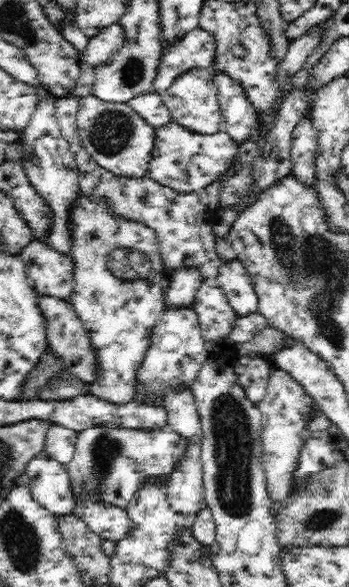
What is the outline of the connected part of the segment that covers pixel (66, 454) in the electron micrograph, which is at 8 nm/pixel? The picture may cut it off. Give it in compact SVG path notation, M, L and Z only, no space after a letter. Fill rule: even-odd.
M51 424L45 440L44 455L67 466L73 458L77 436L76 431Z

